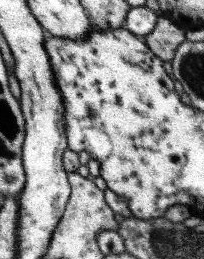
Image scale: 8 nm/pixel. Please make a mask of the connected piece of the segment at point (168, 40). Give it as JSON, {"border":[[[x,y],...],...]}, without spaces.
{"border":[[[158,17],[154,29],[148,35],[144,35],[142,39],[156,57],[160,57],[162,61],[172,61],[178,45],[186,41],[184,33],[186,33],[186,29],[178,27],[172,19]]]}

